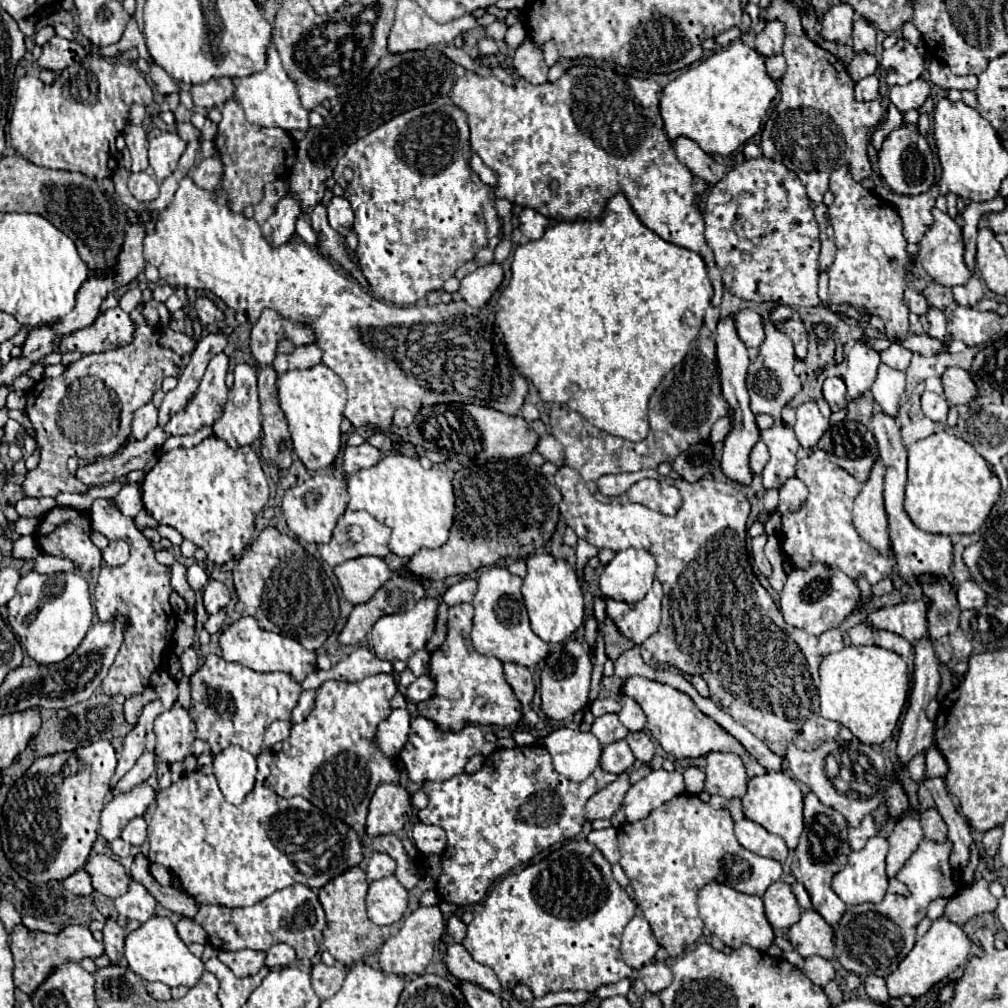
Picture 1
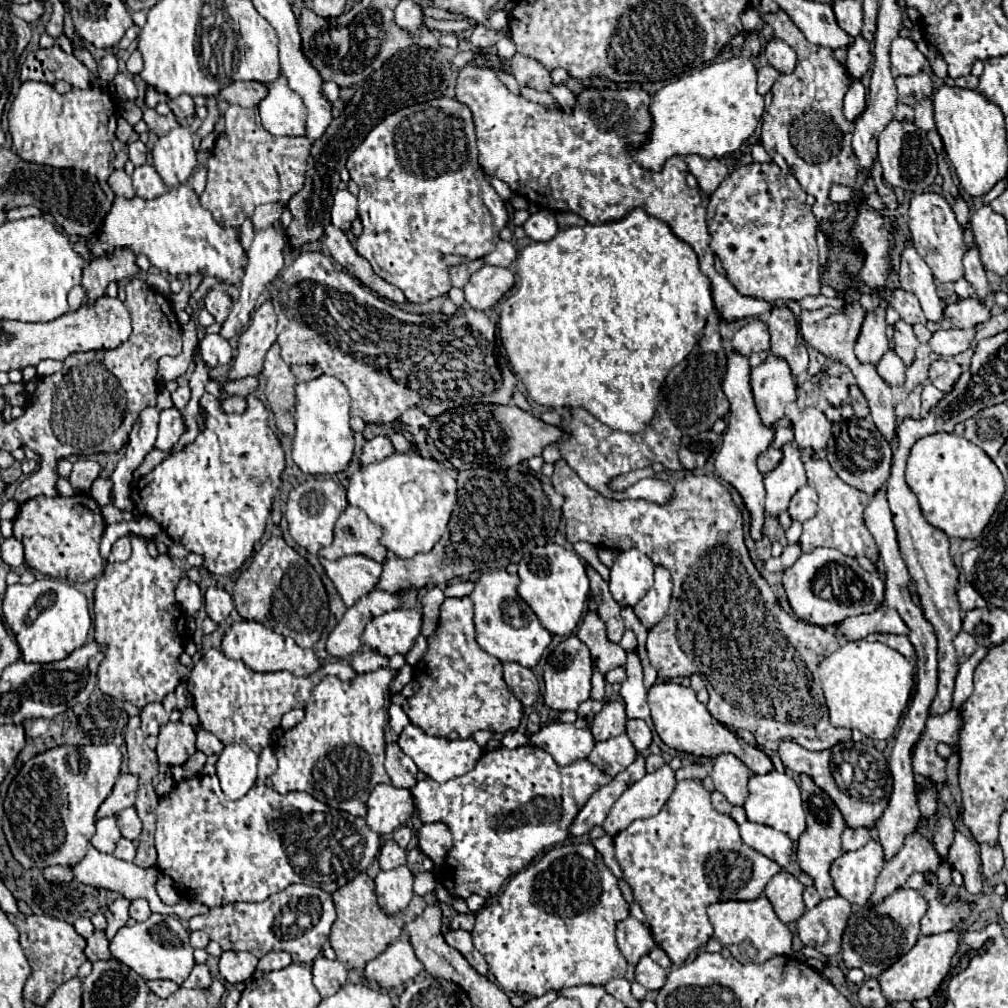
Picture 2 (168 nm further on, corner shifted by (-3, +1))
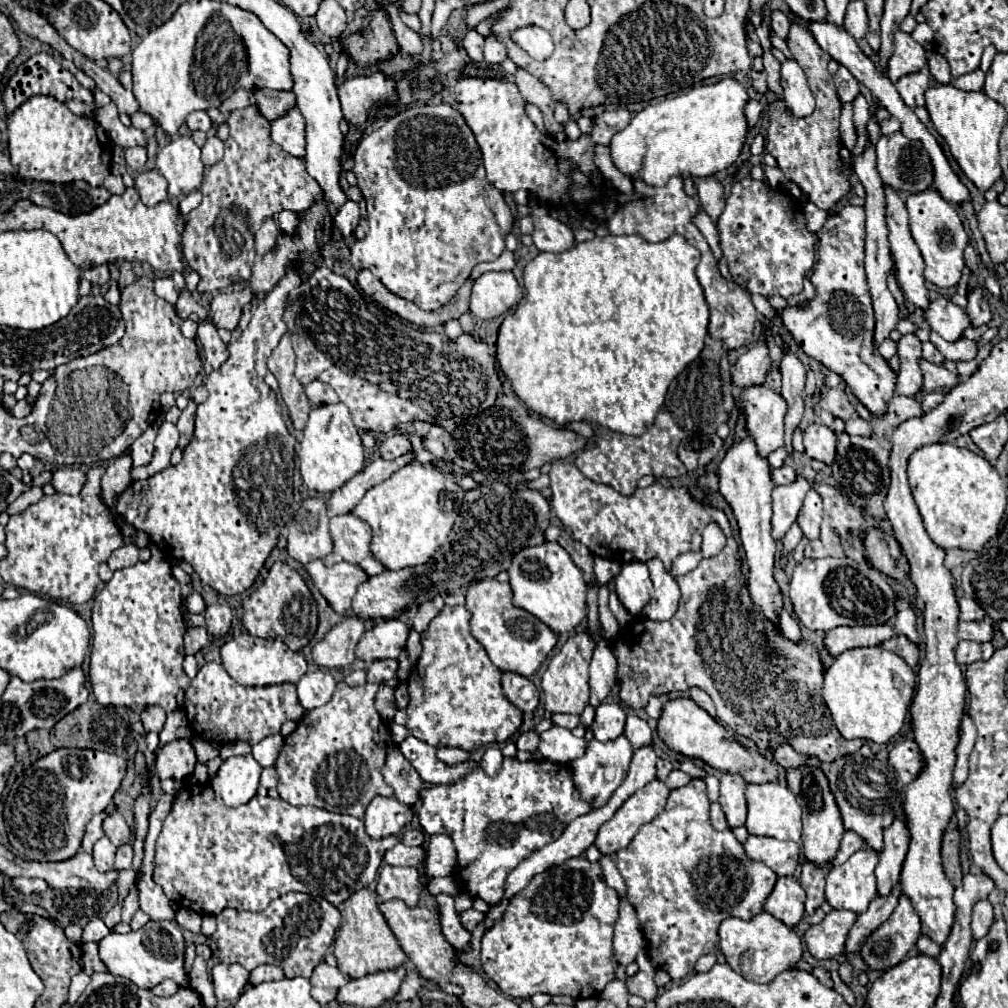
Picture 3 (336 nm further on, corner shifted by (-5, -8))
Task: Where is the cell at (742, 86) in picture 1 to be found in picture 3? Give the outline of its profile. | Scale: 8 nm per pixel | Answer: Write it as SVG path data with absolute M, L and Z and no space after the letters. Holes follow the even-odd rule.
M725 76L719 82L703 84L687 94L671 96L663 102L649 104L629 120L629 126L625 130L613 136L609 144L611 160L615 168L621 170L625 176L629 176L631 180L643 180L649 186L665 186L671 176L705 178L719 170L725 170L739 158L741 146L747 136L747 122L743 114L747 100L747 90L733 76Z

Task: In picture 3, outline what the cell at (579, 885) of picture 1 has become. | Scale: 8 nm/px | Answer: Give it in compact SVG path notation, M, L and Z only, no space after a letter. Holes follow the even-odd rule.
M571 858L567 860L565 864L559 864L559 866L553 866L541 874L537 874L519 894L515 894L503 914L503 920L499 924L495 924L491 930L487 930L483 934L483 940L481 940L481 964L483 964L483 970L487 974L489 980L493 980L499 990L511 998L531 998L533 994L537 992L545 992L545 994L567 994L567 996L573 996L573 998L591 998L591 996L599 996L601 990L611 982L615 980L615 968L617 968L617 960L613 956L613 950L611 950L611 940L613 940L613 924L617 920L617 908L619 908L619 896L613 888L609 888L603 880L603 874L601 874L601 868L597 862L589 862L587 858Z

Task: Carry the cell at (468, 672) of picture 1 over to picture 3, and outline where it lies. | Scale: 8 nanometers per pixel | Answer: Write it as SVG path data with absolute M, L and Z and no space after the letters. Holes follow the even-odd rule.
M445 606L431 620L427 630L421 634L423 652L407 678L407 690L409 690L409 706L405 710L407 730L415 738L421 738L423 742L429 742L435 748L453 746L453 748L463 748L467 752L473 752L487 744L507 742L521 726L523 712L503 696L501 670L493 666L485 648L471 636L469 620L471 620L471 614L465 606Z

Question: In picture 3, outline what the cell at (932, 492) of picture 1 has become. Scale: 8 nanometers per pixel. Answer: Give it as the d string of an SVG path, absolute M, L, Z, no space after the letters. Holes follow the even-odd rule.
M931 444L909 458L909 486L931 540L949 550L981 550L999 530L1007 506L1007 486L979 454L953 444Z

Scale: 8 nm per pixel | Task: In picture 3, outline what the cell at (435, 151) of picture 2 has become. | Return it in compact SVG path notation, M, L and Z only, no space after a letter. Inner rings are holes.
M425 104L425 106L411 106L405 110L399 110L395 116L391 116L383 126L367 132L355 150L355 166L353 172L357 176L357 186L363 192L363 198L367 202L367 222L369 222L369 232L361 242L355 242L355 246L351 248L351 264L353 268L359 270L371 270L383 284L387 290L391 290L393 294L415 302L421 310L437 310L441 306L445 306L461 288L461 284L469 278L473 266L477 262L487 262L487 260L497 260L505 248L505 234L501 232L501 226L495 220L495 214L489 206L489 194L487 194L487 178L485 178L485 168L483 168L483 158L481 158L481 150L475 142L475 136L471 132L471 128L467 126L467 122L463 120L463 116L449 104Z

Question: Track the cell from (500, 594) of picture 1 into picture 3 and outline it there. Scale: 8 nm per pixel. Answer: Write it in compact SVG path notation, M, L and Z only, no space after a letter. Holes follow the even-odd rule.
M483 578L473 582L465 594L465 608L471 612L471 634L487 650L491 662L499 670L531 676L545 662L547 654L555 648L557 636L547 624L537 620L533 614L513 606L511 598L511 586L495 578Z

